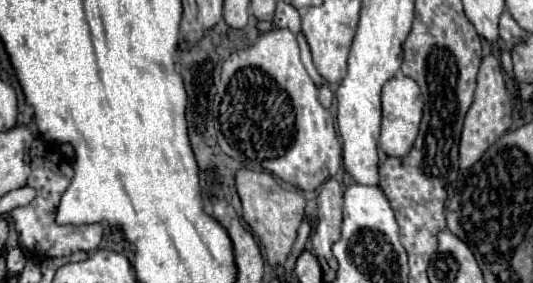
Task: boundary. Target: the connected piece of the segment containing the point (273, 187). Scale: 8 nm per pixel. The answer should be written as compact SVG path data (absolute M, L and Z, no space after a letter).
M239 169L235 185L243 203L243 219L259 235L259 241L267 251L267 261L271 265L283 265L295 243L299 223L305 215L305 199L297 191L283 189L273 177L277 175L271 175L267 171Z

